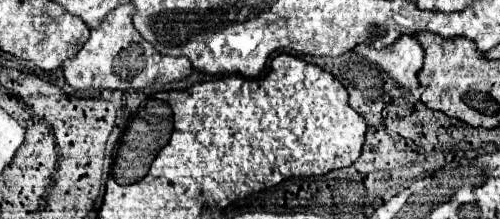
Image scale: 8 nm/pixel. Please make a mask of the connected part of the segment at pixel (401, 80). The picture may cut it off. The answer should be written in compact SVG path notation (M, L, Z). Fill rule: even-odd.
M402 36L398 42L386 48L370 48L366 44L354 48L362 58L376 62L382 66L392 80L396 80L406 94L416 92L418 86L418 70L423 66L424 50L414 36Z

